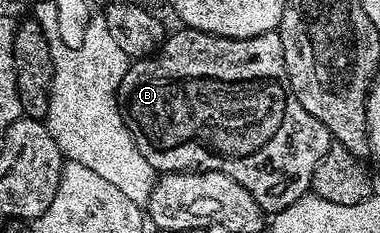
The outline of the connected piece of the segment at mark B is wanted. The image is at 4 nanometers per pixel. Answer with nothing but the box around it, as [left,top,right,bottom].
[115,28,333,212]

